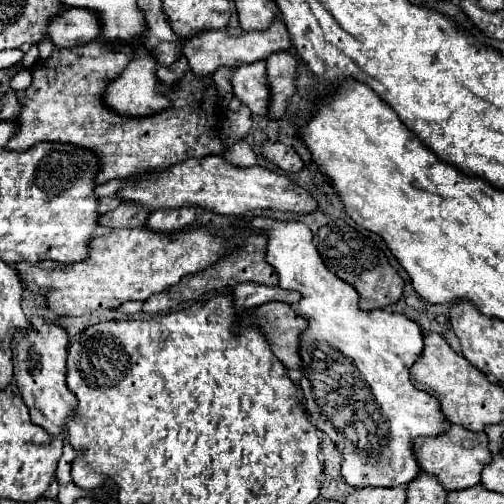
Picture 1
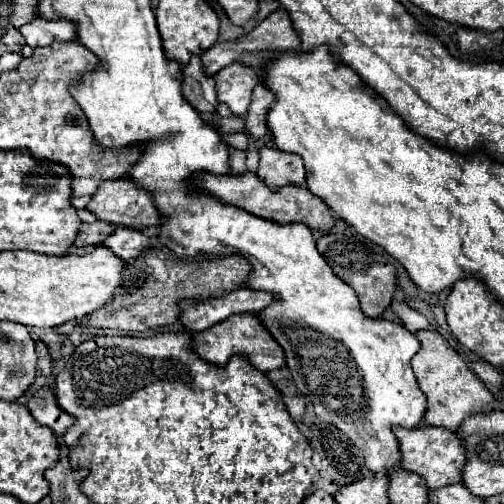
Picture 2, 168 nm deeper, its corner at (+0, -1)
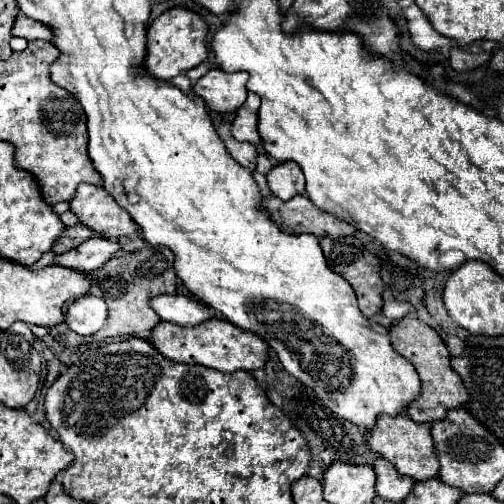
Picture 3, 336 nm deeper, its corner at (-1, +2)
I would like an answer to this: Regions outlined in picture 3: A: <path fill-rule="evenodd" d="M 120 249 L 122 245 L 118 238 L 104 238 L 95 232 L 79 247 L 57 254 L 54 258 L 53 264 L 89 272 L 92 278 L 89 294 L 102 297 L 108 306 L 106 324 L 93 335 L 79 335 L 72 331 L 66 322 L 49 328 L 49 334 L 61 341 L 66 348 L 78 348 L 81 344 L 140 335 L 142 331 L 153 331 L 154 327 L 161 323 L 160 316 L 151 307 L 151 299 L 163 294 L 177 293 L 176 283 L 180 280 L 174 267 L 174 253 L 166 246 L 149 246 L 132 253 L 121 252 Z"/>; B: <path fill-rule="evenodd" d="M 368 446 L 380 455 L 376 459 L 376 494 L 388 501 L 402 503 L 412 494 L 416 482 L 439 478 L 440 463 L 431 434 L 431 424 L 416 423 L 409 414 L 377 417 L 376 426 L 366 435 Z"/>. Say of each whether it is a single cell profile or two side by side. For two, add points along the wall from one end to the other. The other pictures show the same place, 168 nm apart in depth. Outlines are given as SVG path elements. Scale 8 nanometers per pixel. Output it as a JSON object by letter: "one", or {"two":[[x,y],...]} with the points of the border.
{"A":{"two":[[120,252],[98,268],[89,272]]},"B":{"two":[[380,458],[383,457],[389,460],[402,475],[409,476],[416,481]]}}

